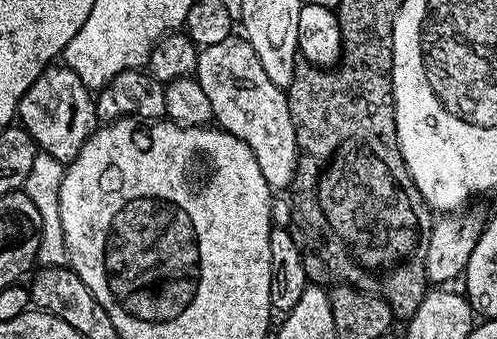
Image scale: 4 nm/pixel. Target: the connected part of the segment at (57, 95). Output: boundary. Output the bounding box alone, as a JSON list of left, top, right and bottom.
[18,63,96,163]

